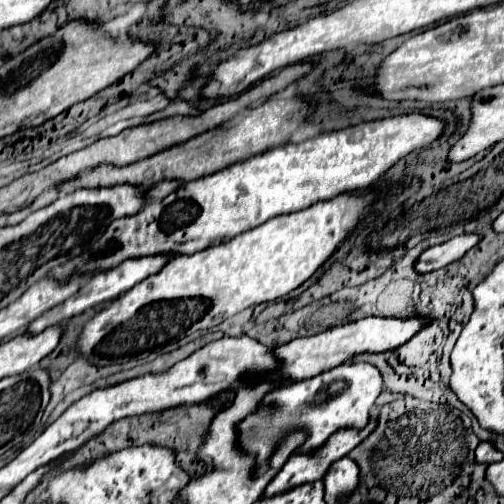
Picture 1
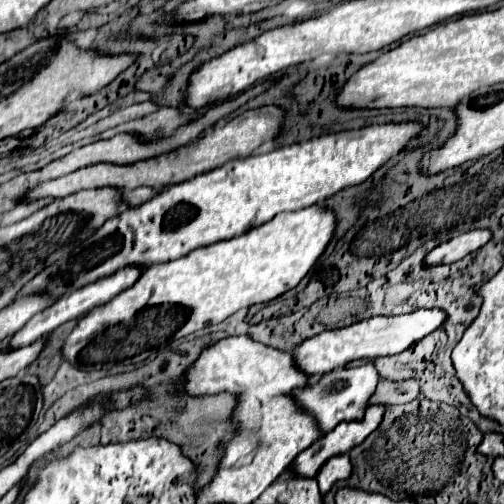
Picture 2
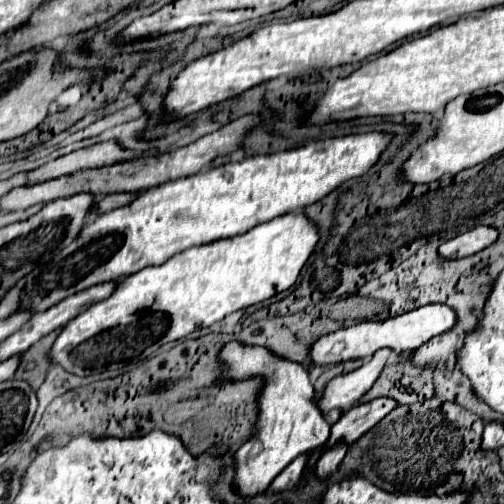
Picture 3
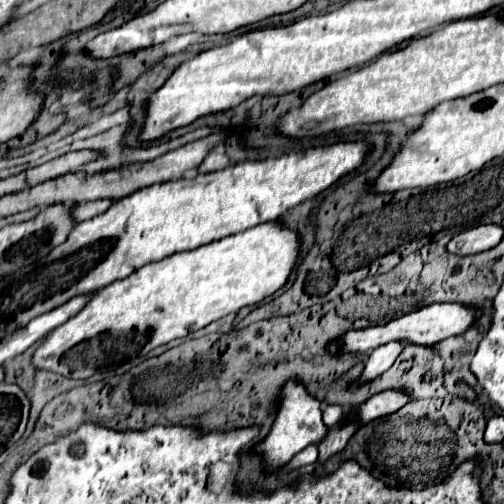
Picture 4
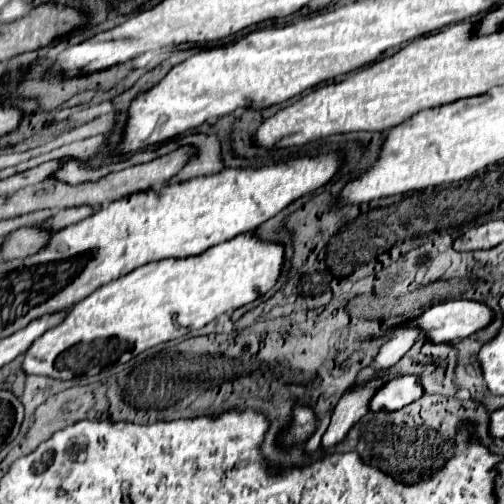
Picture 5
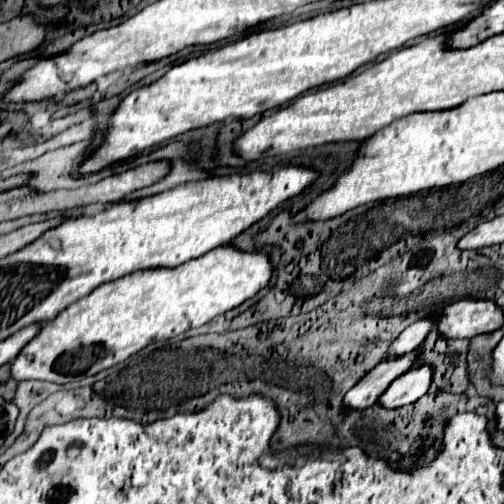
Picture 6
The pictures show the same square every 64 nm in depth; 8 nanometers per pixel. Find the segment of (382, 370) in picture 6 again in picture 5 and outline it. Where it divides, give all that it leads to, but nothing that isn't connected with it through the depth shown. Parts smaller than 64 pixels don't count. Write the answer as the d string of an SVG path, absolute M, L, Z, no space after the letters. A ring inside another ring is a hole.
M376 378L366 384L354 386L352 390L348 390L342 396L342 400L338 402L338 406L332 412L332 420L322 438L322 446L334 446L340 440L344 440L346 432L368 412L368 404L370 404L372 396L384 386L384 382L386 380Z

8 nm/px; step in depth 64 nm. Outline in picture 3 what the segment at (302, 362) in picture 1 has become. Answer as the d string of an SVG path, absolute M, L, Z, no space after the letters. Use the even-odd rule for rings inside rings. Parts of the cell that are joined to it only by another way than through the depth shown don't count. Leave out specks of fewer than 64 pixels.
M428 304L422 308L410 310L406 314L400 314L396 318L388 318L384 322L362 322L362 324L332 332L332 334L320 338L312 346L310 356L316 364L326 366L326 364L338 364L344 360L352 360L352 358L372 356L380 348L392 348L396 354L400 354L404 350L420 348L430 338L448 332L448 328L452 328L454 324L456 324L456 312L452 312L452 308L448 308L446 304Z

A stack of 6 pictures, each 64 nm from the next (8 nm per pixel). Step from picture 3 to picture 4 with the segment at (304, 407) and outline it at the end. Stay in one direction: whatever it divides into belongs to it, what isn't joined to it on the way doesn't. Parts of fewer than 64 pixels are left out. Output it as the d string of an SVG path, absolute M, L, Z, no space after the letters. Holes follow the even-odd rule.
M288 380L288 384L282 390L284 390L284 396L282 396L280 412L274 420L274 426L272 426L270 434L266 436L266 440L260 442L258 448L256 448L258 452L264 454L264 460L266 460L266 466L268 466L270 472L288 464L292 460L292 456L296 456L308 444L318 444L328 432L328 428L322 422L320 402L314 400L312 396L308 396L304 386L296 384L294 380Z

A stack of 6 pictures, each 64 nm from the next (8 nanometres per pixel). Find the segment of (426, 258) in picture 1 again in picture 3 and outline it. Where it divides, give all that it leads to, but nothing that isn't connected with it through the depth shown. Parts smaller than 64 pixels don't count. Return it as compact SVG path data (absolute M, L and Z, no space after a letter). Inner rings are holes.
M476 226L448 242L444 242L440 246L440 256L444 258L464 258L464 256L472 256L484 248L488 248L490 244L494 244L498 240L498 230L492 226Z

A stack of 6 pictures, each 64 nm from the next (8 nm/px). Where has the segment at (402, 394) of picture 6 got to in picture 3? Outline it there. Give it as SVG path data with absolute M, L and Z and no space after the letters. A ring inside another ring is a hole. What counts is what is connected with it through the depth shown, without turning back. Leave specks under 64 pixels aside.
M380 396L376 400L370 400L366 404L352 406L330 430L330 440L324 446L332 446L338 440L344 440L346 444L352 444L358 440L364 432L368 432L376 422L380 422L388 412L392 412L392 406L398 406L394 398Z

